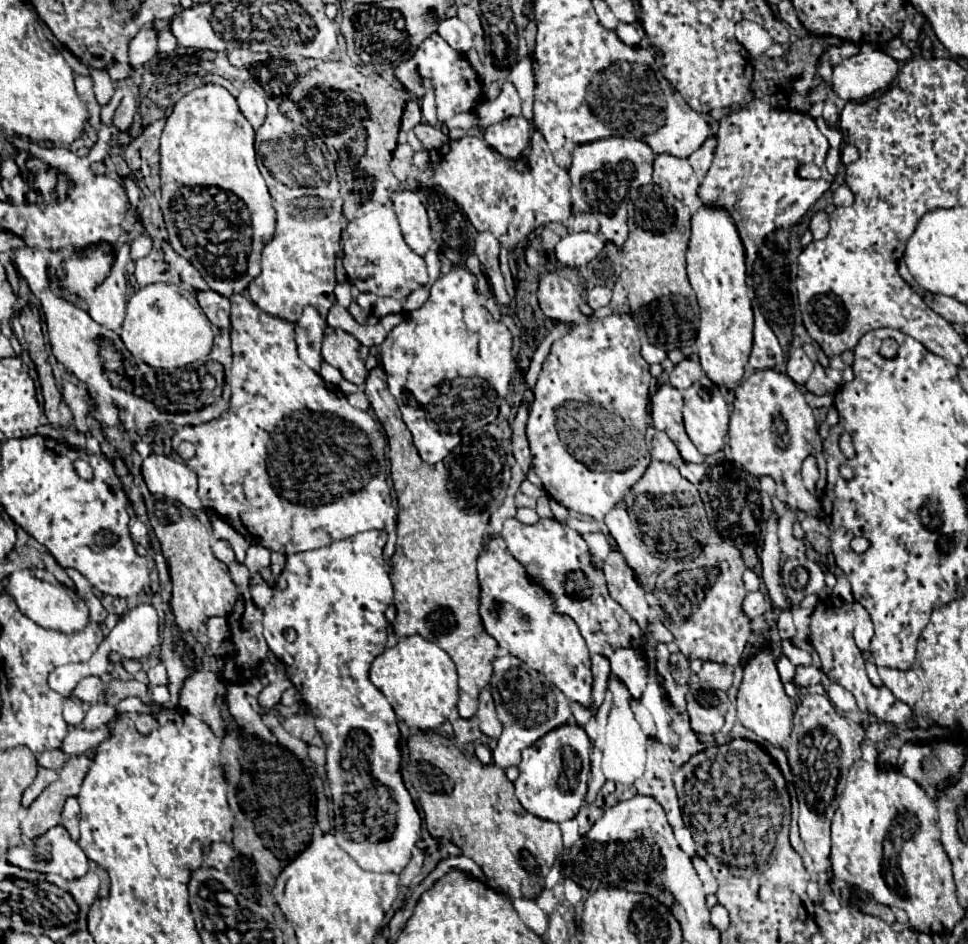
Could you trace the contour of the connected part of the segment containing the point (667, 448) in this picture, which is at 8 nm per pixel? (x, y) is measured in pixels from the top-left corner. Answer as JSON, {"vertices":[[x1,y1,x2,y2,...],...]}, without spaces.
{"vertices":[[657,431,657,433,653,435,651,443,653,443,651,453,653,453,655,459,665,461,665,463,671,463,671,465,679,465,679,463,681,463,681,457,679,457,679,453,677,453,673,441,671,441,665,433]]}

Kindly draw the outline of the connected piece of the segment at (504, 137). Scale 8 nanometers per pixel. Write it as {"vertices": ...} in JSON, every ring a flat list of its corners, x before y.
{"vertices":[[519,97,519,105,515,105,515,109,509,116,485,129,485,141,489,147,493,147,505,159,515,161,521,157,521,151,529,143,529,131,530,122,521,114]]}

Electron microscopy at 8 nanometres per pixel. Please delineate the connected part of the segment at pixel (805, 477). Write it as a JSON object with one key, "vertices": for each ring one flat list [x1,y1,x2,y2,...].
{"vertices":[[807,457,807,459,803,461,803,467,801,467,801,481,803,481,803,485,805,485,808,491,814,493,817,479,819,479,819,470,816,459,815,457]]}

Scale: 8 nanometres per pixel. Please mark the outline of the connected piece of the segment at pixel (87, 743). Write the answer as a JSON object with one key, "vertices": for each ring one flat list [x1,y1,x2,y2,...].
{"vertices":[[81,725,79,727,71,727,67,737,63,739,63,751,67,755,89,753,89,751,95,751,105,737,107,737,107,729,105,727,97,727,97,729,85,729]]}

